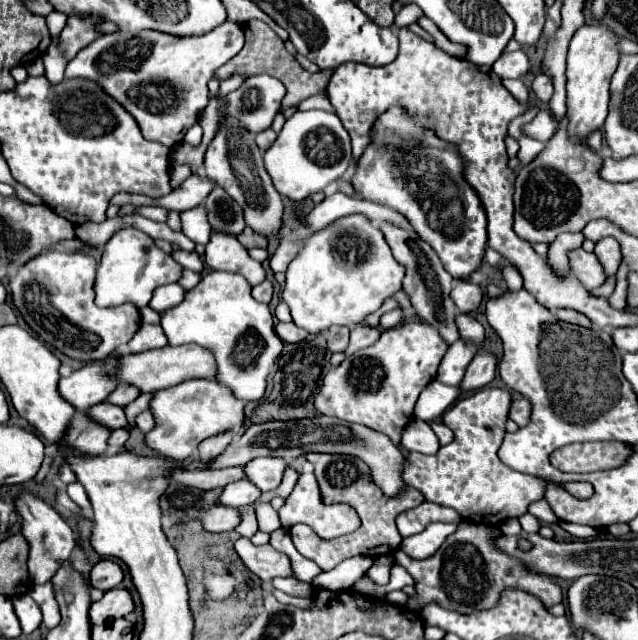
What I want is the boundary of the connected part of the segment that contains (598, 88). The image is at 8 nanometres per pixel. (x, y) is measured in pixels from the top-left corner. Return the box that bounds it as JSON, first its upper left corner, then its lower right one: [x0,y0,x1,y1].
[566,23,620,141]

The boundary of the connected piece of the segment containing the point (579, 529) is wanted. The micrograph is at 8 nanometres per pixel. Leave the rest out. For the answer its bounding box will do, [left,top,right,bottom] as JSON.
[558,521,599,539]

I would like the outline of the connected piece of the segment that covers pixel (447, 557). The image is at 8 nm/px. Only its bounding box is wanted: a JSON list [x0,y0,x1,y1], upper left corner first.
[396,521,562,613]

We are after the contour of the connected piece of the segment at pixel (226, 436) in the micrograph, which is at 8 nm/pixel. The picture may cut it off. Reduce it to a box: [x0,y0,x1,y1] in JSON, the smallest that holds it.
[198,429,234,461]

